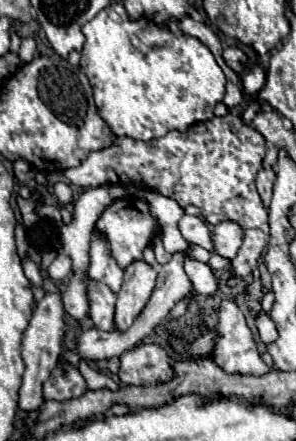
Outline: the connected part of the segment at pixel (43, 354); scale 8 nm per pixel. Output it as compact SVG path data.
M49 293L37 303L33 317L23 333L21 353L23 353L23 361L25 361L25 375L23 375L23 385L19 391L19 409L37 411L37 407L41 407L41 403L43 403L41 385L45 383L49 373L57 367L57 355L61 353L61 339L65 335L63 329L65 329L65 323L63 323L61 297L59 297L59 293Z

